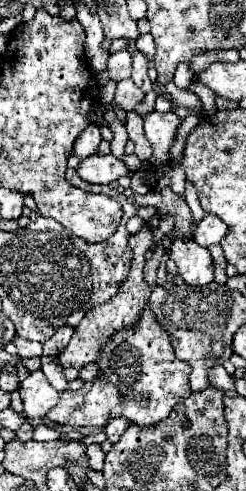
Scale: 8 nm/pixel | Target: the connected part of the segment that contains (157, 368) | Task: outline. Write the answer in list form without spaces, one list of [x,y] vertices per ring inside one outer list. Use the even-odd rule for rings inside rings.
[[[150,307],[142,311],[142,319],[138,319],[134,327],[118,331],[118,335],[102,347],[102,355],[98,355],[96,363],[100,367],[96,379],[84,383],[80,391],[64,391],[60,395],[58,405],[46,415],[52,423],[70,427],[104,427],[110,419],[124,417],[132,425],[154,427],[170,415],[180,399],[192,393],[188,383],[192,367],[174,355],[170,335],[162,331]]]

